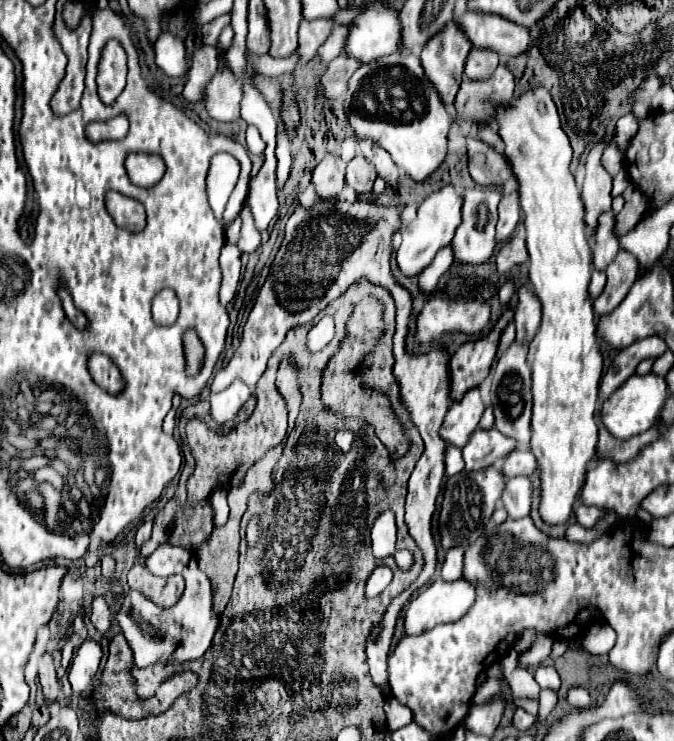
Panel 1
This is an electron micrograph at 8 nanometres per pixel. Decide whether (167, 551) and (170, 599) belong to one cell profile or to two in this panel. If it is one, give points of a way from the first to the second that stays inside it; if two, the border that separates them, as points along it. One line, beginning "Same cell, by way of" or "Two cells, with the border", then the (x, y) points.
Two cells, with the border (142, 562), (144, 566), (148, 569), (148, 571), (152, 573), (152, 575), (160, 576), (163, 578), (168, 578), (169, 576), (174, 575)

